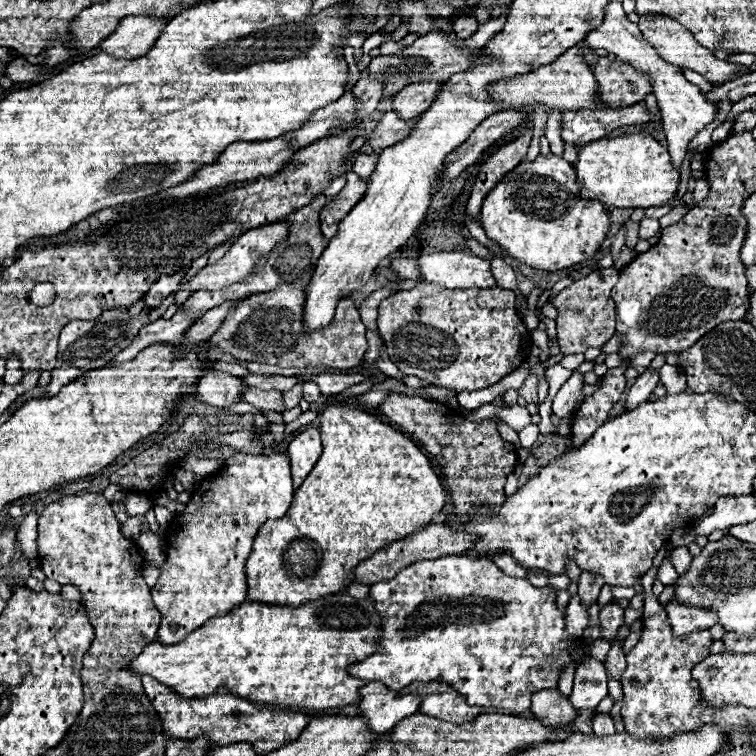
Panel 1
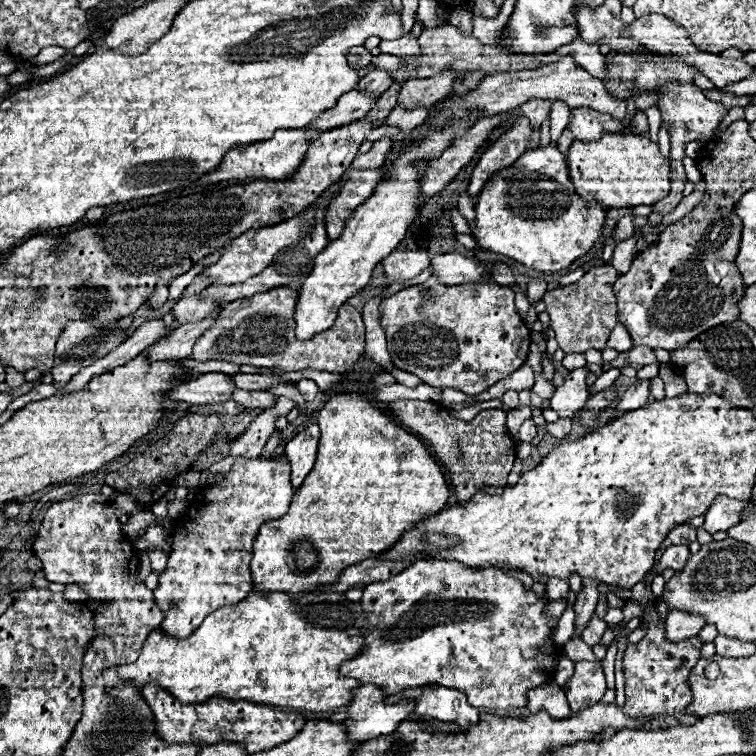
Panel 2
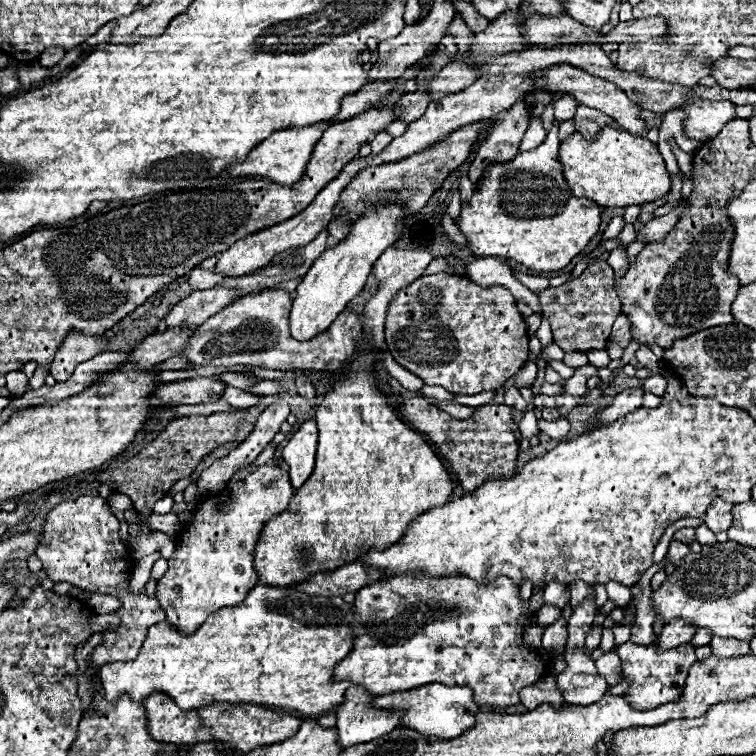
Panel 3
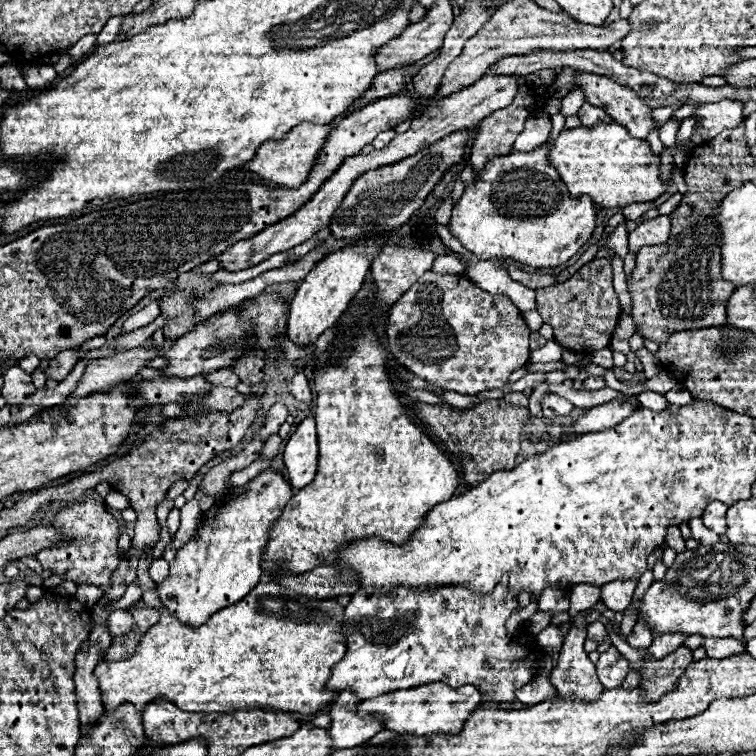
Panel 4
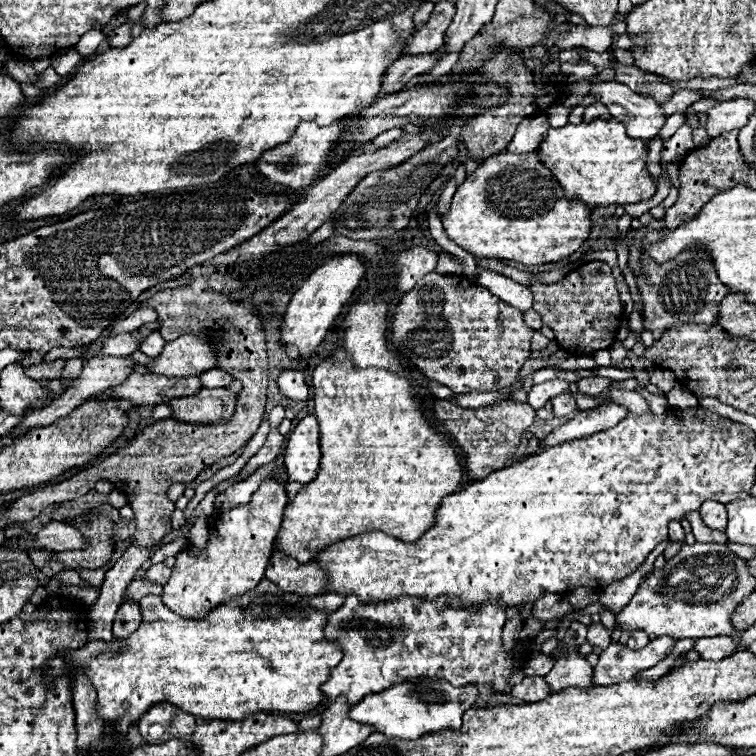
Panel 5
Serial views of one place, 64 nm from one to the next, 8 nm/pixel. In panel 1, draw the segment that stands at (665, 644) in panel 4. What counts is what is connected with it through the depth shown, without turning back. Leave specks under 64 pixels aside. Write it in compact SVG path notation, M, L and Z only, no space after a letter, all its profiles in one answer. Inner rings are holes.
M670 600L666 604L666 612L672 622L674 636L686 636L690 632L708 630L718 624L716 612L708 608L684 608L684 604L676 604L676 600Z

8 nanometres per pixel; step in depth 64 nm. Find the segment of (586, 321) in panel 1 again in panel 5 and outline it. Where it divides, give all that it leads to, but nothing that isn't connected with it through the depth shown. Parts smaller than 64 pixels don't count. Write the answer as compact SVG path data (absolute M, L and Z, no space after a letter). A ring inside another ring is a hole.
M588 262L556 284L532 284L534 310L542 314L542 322L554 330L554 340L560 348L574 356L590 356L614 344L622 320L622 304L618 298L612 270L606 262Z

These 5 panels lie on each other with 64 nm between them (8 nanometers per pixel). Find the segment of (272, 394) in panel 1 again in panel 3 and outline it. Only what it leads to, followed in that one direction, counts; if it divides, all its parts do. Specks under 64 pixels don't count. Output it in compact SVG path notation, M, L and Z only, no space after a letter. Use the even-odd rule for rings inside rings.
M228 386L222 400L228 400L234 408L250 408L250 406L256 406L258 400L262 400L264 396L260 394L250 394L250 392L244 392L240 388L232 388Z

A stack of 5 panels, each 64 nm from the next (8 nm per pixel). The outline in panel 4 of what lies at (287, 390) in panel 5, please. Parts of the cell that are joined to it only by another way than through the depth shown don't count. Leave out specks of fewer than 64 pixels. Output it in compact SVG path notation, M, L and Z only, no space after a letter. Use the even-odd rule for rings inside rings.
M296 374L296 376L290 380L288 388L290 388L292 396L296 396L298 400L302 400L302 402L310 402L310 400L312 400L312 390L310 390L308 380L306 380L304 374Z

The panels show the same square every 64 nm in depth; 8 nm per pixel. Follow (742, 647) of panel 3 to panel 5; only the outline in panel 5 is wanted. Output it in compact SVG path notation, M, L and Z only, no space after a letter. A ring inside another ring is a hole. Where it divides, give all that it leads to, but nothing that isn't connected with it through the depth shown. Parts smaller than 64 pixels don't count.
M712 636L712 638L698 638L694 650L700 652L704 660L722 660L736 652L736 642L730 636Z

